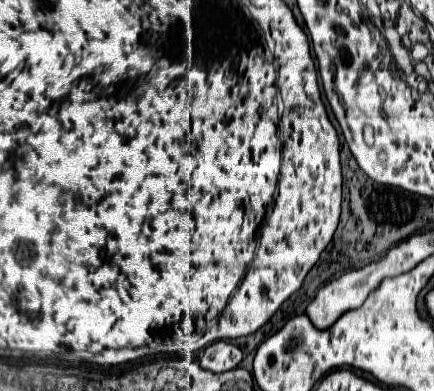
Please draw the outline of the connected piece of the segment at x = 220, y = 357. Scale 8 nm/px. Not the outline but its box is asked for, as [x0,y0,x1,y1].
[199,342,241,372]

